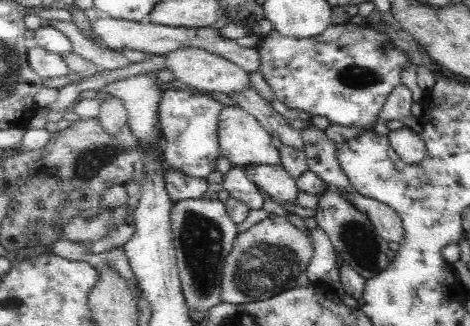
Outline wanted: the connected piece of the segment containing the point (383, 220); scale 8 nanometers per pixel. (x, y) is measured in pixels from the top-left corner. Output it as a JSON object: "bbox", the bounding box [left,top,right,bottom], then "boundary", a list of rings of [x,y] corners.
{"bbox":[338,189,404,243],"boundary":[[[344,189],[338,190],[351,202],[356,209],[364,212],[370,223],[374,226],[375,233],[388,242],[399,243],[404,240],[404,224],[392,207],[384,205],[373,198],[368,198],[360,193],[348,193]]]}

